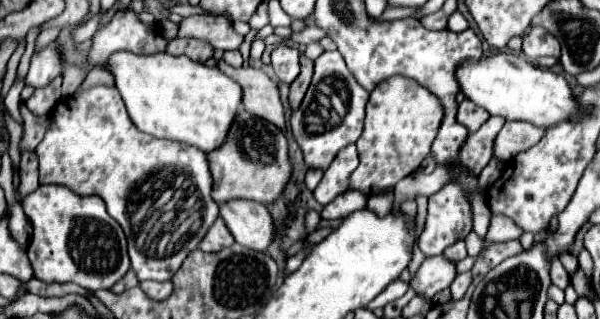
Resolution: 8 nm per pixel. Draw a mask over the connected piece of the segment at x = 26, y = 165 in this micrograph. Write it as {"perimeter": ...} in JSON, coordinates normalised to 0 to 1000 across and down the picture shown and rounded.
{"perimeter":[[[35,473],[32,536],[35,536],[35,592],[32,599],[35,599],[35,618],[42,618],[45,605],[58,599],[58,586],[65,580],[65,567],[62,567],[65,505],[62,505],[58,473]]]}

